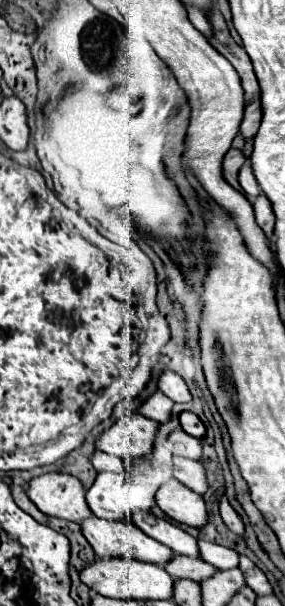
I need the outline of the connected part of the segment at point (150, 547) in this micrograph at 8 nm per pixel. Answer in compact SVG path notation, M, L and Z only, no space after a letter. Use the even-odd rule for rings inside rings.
M87 518L81 522L81 530L83 530L83 536L89 540L89 544L93 546L93 550L97 552L97 556L101 556L105 560L107 558L137 558L141 562L165 566L167 562L171 562L175 558L173 550L155 542L147 534L143 534L131 520L109 522L109 520L101 520L101 518Z

